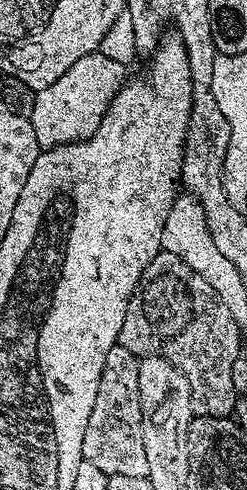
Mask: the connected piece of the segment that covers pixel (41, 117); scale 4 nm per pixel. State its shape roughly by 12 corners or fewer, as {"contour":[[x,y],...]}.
{"contour":[[97,51],[36,90],[41,150],[94,136],[126,66]]}

